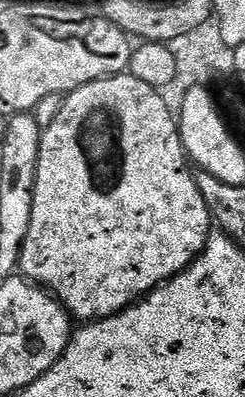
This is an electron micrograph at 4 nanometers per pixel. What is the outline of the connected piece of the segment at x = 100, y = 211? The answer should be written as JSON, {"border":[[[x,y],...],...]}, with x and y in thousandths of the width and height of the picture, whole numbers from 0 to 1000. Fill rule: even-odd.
{"border":[[[498,184],[490,189],[453,189],[441,199],[408,199],[404,204],[371,204],[355,214],[339,214],[322,224],[282,232],[278,239],[261,242],[249,272],[233,280],[233,292],[204,305],[200,320],[192,317],[171,327],[167,335],[167,363],[159,365],[159,395],[151,398],[151,443],[143,446],[143,476],[135,479],[135,524],[127,526],[127,567],[110,567],[110,597],[94,607],[86,620],[86,657],[78,665],[78,683],[98,700],[114,703],[122,713],[147,713],[159,723],[180,723],[204,743],[216,746],[233,761],[261,768],[269,783],[282,786],[286,796],[314,809],[376,809],[384,804],[433,804],[457,793],[482,793],[490,783],[510,781],[514,773],[539,773],[547,763],[592,751],[608,736],[629,733],[637,723],[653,723],[661,713],[682,710],[690,703],[710,703],[735,683],[755,683],[788,665],[792,652],[820,640],[837,627],[837,610],[853,605],[861,589],[861,554],[853,547],[853,529],[845,516],[829,506],[829,496],[812,486],[812,476],[796,466],[788,453],[792,433],[771,431],[780,423],[776,403],[755,388],[755,368],[739,353],[739,335],[731,327],[731,300],[706,280],[690,272],[690,259],[669,249],[661,232],[645,222],[620,219],[596,204],[576,204],[551,196],[531,184]]]}

